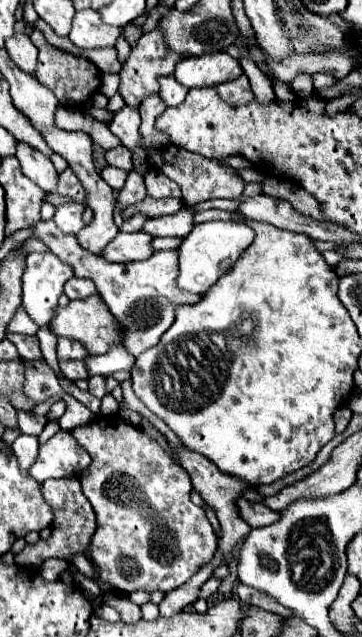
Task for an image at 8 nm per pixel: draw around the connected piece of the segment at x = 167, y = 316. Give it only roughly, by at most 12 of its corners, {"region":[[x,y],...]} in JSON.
{"region":[[53,220],[35,238],[93,280],[123,326],[133,356],[173,324],[197,294],[177,286],[177,250],[141,262],[105,262]]}

